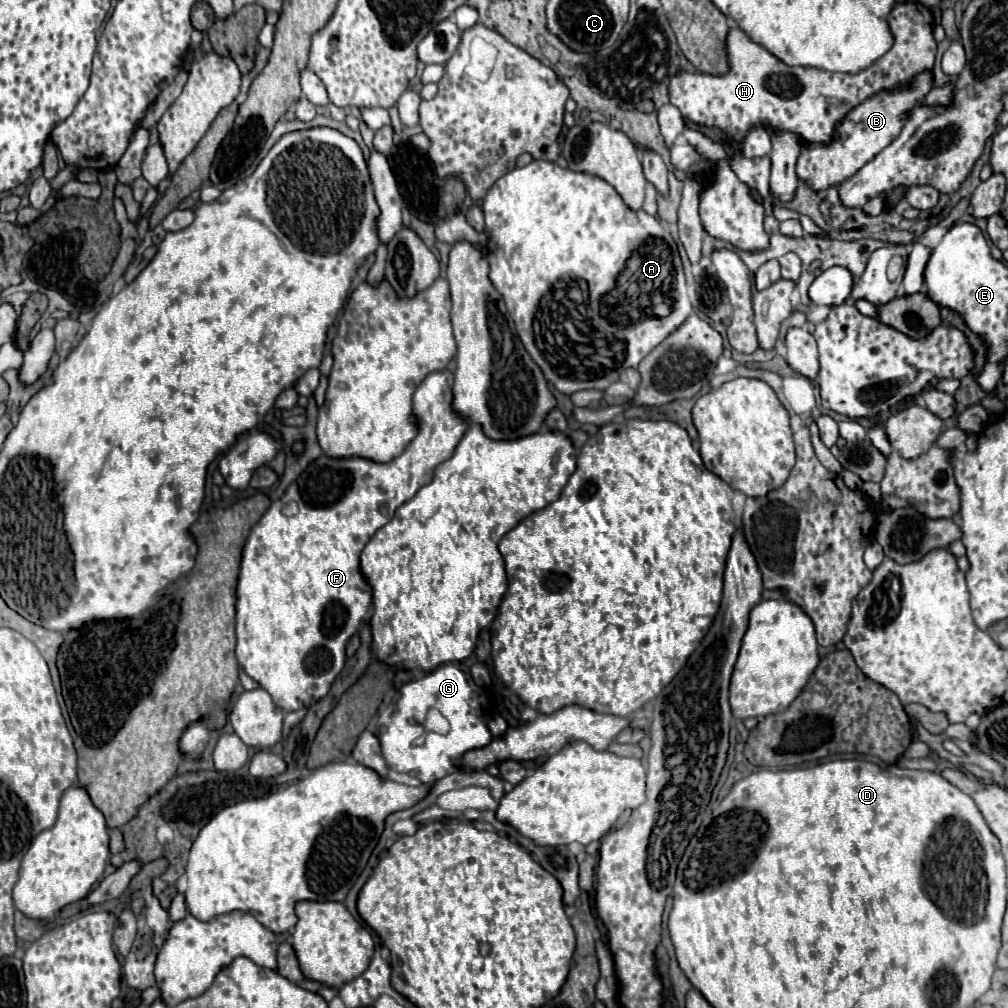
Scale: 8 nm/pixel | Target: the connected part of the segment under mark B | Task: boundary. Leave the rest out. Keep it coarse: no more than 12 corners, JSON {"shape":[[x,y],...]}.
{"shape":[[933,74],[849,110],[829,144],[801,148],[797,178],[839,186],[903,128]]}

